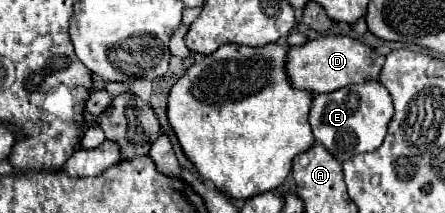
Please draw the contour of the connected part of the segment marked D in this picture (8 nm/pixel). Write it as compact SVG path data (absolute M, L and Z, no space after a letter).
M327 34L303 46L293 46L287 54L287 74L291 76L291 84L315 94L335 92L347 84L361 84L365 80L379 80L381 68L383 56L377 56L369 46L355 38L337 34Z

